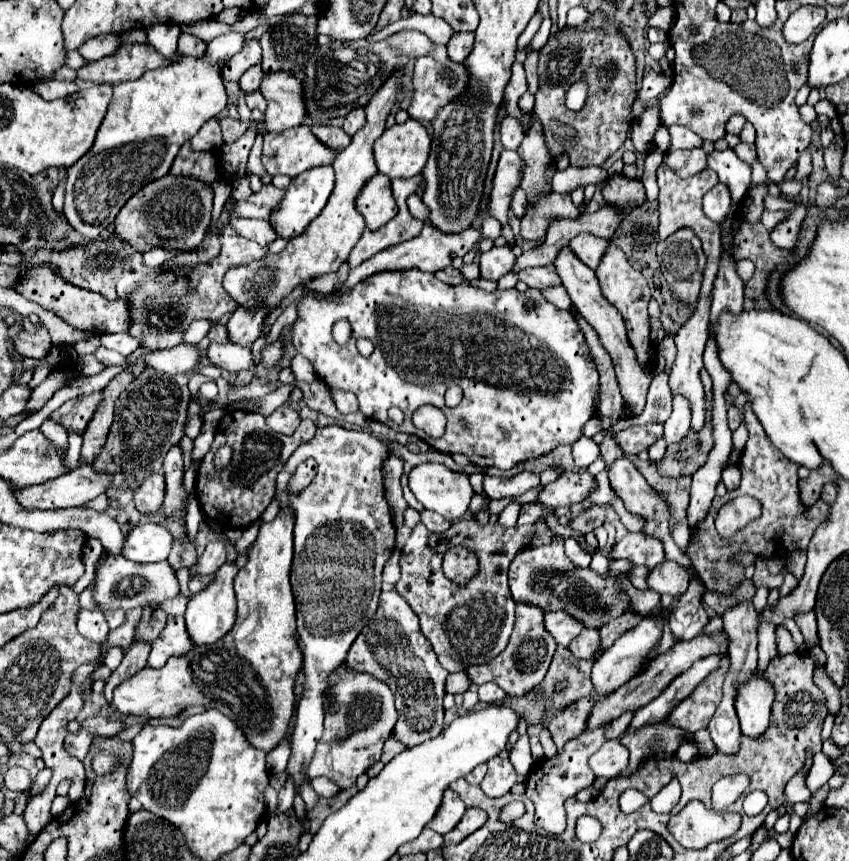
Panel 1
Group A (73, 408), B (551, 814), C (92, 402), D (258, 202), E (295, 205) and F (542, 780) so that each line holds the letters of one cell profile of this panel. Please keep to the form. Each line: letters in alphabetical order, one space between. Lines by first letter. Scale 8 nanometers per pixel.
A C
B F
D
E

